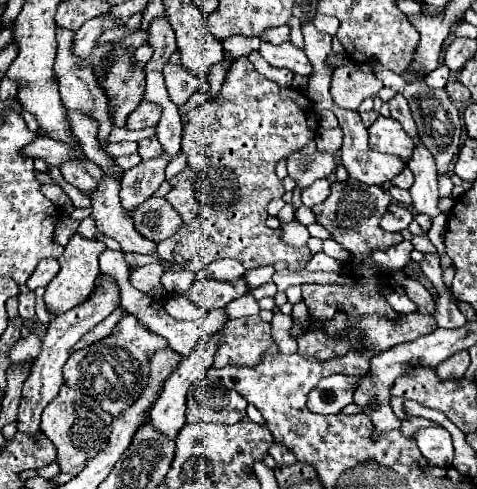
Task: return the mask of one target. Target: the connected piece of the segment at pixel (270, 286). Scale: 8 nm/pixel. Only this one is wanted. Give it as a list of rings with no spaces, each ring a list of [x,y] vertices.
[[[272,281],[249,291],[249,293],[251,293],[258,301],[265,297],[273,298],[277,292],[278,292],[277,287]]]

